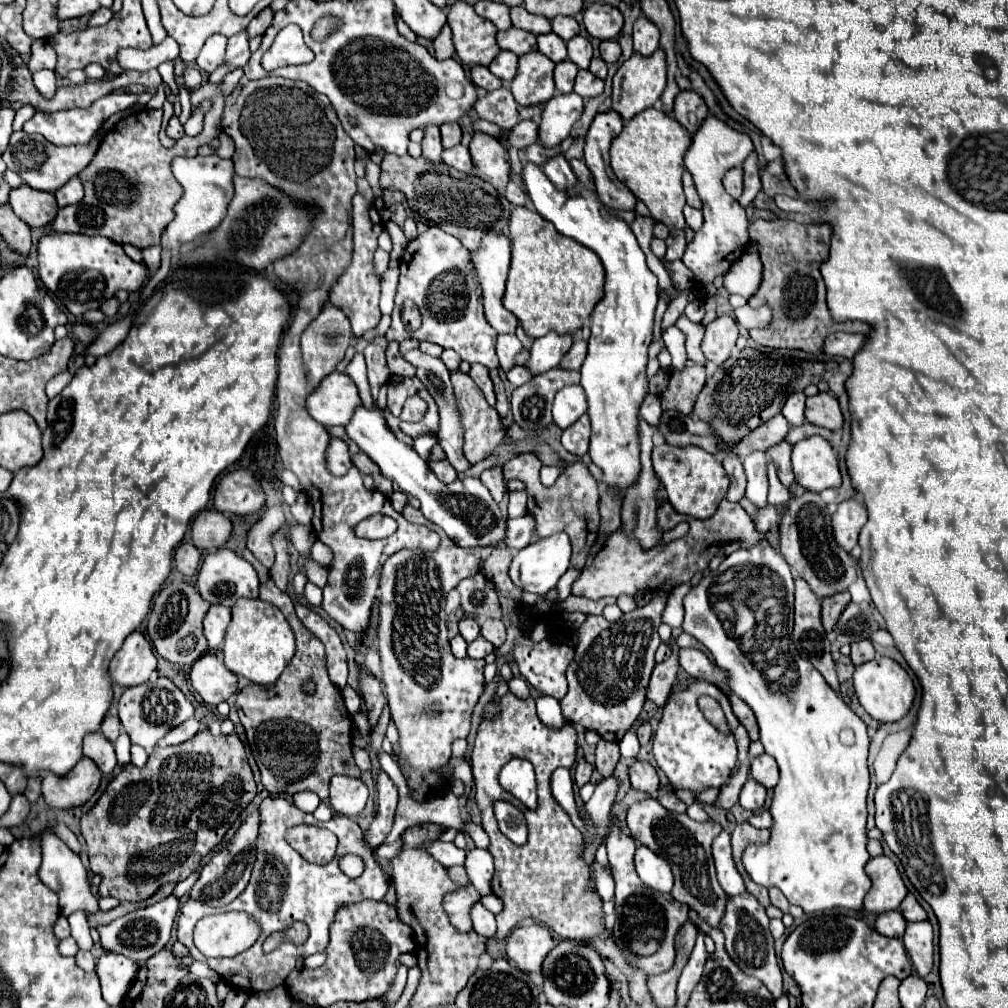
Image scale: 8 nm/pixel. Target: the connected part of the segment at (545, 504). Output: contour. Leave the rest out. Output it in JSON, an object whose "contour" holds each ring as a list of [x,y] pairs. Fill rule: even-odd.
{"contour":[[[519,453],[505,463],[503,475],[505,475],[505,479],[525,481],[525,487],[529,493],[527,515],[531,515],[537,521],[537,525],[539,523],[565,523],[563,531],[569,535],[571,547],[573,547],[571,567],[583,569],[585,561],[589,557],[589,551],[595,545],[597,529],[599,529],[599,489],[597,489],[597,481],[589,473],[589,469],[585,467],[583,461],[575,461],[575,463],[567,465],[565,473],[561,473],[557,477],[553,487],[543,487],[539,483],[539,465],[541,465],[541,461],[537,459],[535,453]]]}

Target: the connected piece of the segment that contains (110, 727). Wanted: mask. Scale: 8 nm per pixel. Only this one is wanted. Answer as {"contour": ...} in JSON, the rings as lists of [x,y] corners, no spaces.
{"contour":[[[107,715],[105,721],[103,721],[103,725],[101,725],[101,733],[113,743],[113,741],[119,737],[119,733],[121,733],[121,723],[119,723],[119,719],[113,717],[113,715]]]}

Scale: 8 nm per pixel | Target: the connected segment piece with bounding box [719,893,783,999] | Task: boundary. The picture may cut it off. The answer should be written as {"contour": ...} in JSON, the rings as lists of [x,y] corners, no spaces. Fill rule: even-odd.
{"contour":[[[749,893],[741,897],[729,897],[729,905],[725,905],[725,917],[721,919],[719,929],[725,935],[725,951],[733,959],[733,963],[747,975],[753,975],[763,981],[763,985],[773,993],[773,997],[783,995],[783,979],[781,969],[775,959],[773,937],[769,933],[769,917],[765,915],[765,907]]]}

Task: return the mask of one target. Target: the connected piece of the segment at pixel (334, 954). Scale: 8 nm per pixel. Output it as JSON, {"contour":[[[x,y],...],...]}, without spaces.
{"contour":[[[359,901],[337,911],[331,925],[329,957],[319,971],[299,971],[293,977],[293,987],[287,987],[291,999],[307,1007],[329,1007],[337,1001],[361,1003],[381,997],[397,975],[395,961],[401,953],[417,949],[413,929],[405,925],[395,909],[383,901]]]}

